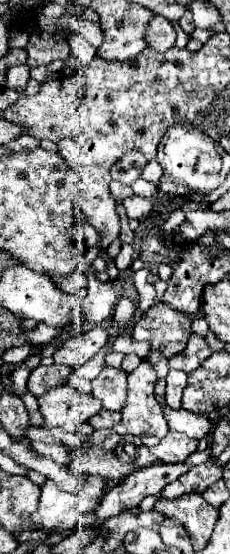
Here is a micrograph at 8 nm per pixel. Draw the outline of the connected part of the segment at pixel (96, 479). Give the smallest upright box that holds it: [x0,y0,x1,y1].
[30,476,104,534]

